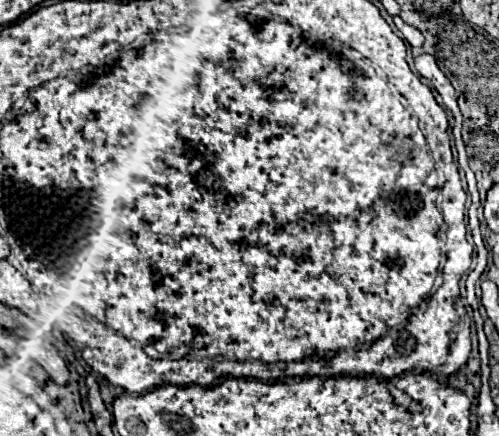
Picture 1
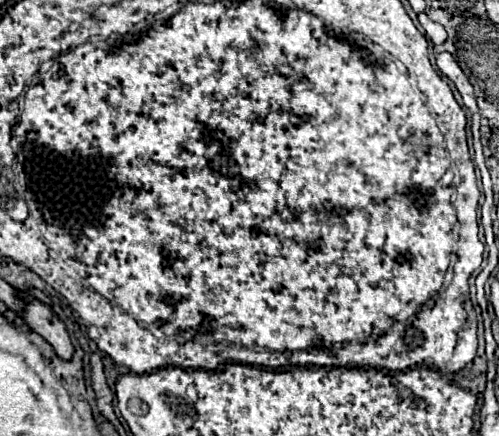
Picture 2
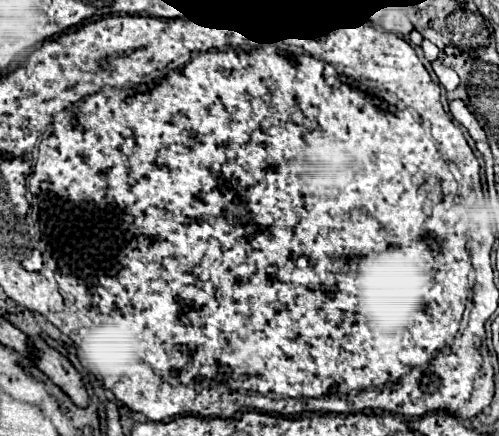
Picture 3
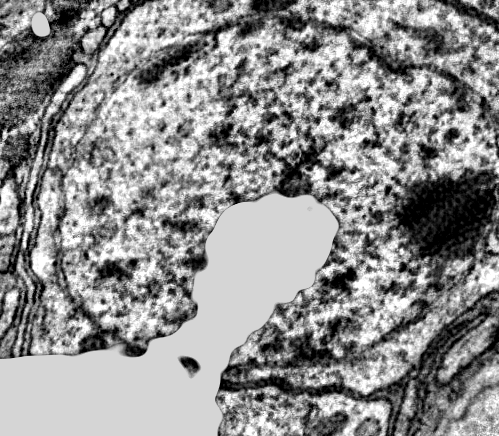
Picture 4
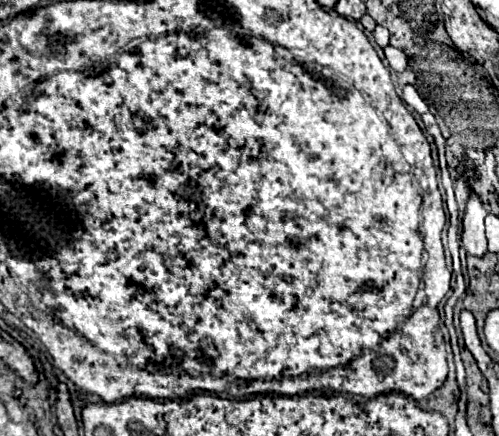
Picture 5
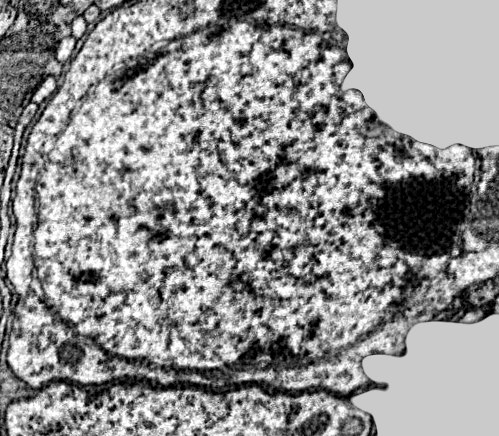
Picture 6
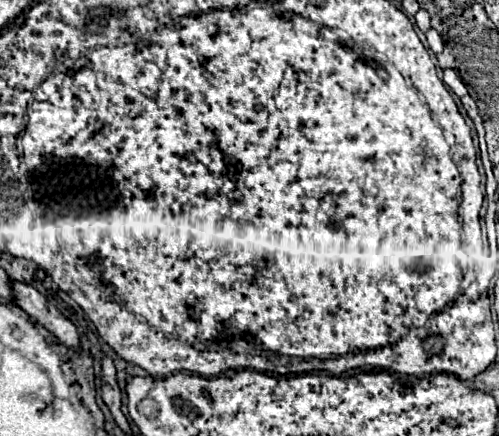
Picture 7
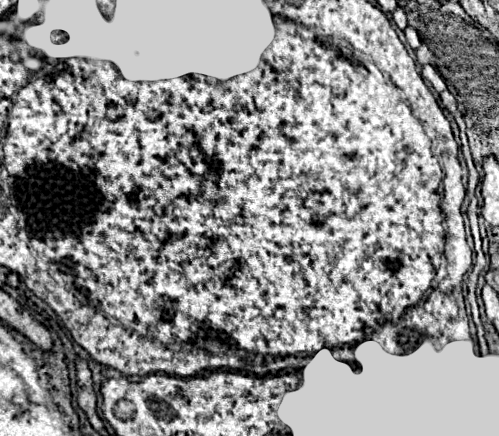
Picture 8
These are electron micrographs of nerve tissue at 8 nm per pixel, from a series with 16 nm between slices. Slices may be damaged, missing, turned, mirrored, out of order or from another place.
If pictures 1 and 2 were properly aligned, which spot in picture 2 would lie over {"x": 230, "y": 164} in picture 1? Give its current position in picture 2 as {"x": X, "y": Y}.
{"x": 246, "y": 150}

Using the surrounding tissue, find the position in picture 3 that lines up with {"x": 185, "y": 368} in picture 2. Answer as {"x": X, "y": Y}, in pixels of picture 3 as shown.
{"x": 202, "y": 417}

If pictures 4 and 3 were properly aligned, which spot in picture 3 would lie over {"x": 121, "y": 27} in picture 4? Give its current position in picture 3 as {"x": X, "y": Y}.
{"x": 417, "y": 62}

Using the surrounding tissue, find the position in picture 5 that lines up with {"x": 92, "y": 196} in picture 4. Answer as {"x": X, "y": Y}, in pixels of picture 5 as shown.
{"x": 390, "y": 214}

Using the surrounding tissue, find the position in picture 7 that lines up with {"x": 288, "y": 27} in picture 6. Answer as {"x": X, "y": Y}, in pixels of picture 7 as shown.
{"x": 213, "y": 11}

